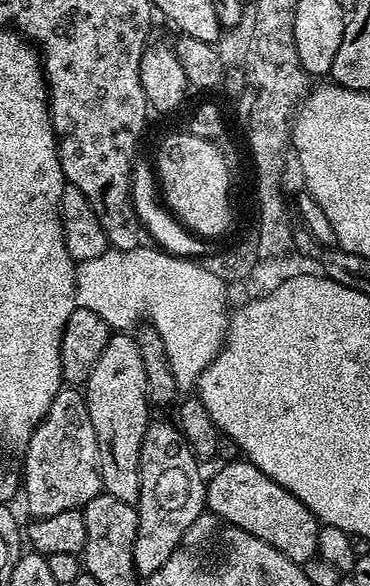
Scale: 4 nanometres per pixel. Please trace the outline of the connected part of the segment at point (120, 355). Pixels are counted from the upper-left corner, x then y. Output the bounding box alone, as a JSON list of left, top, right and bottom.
[86,334,150,501]

